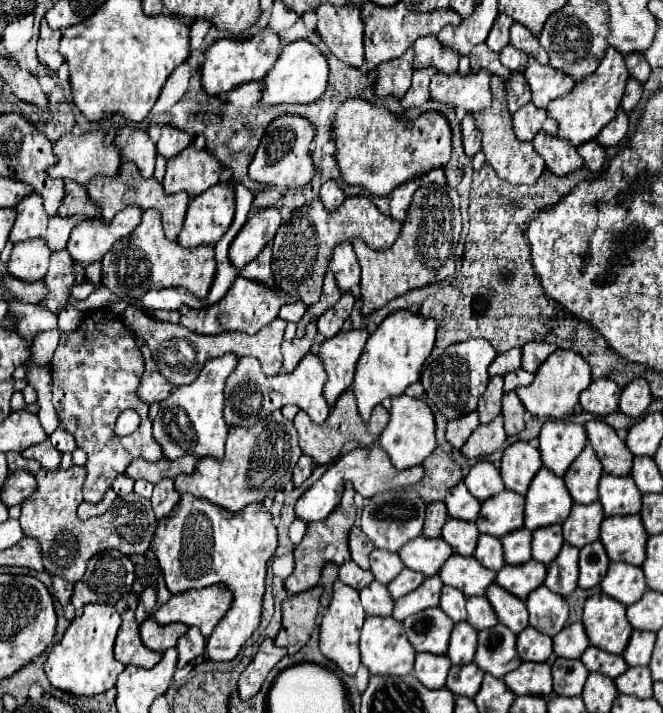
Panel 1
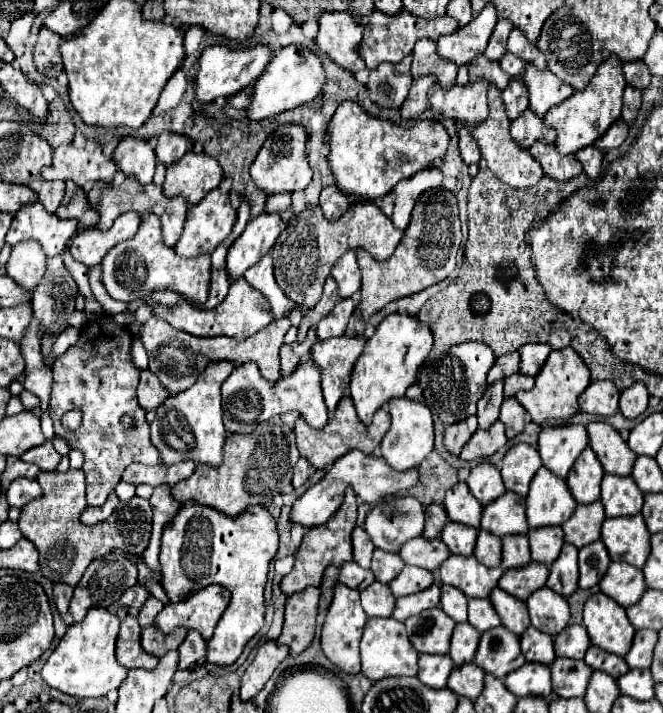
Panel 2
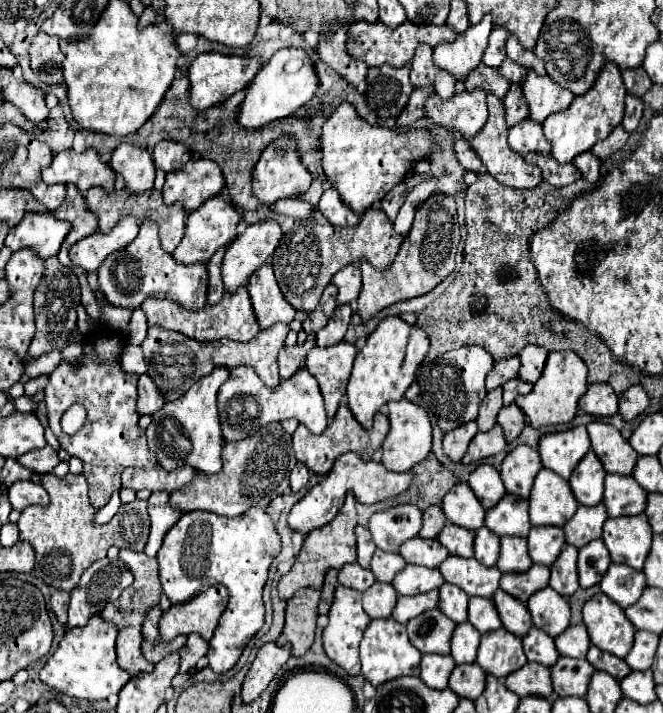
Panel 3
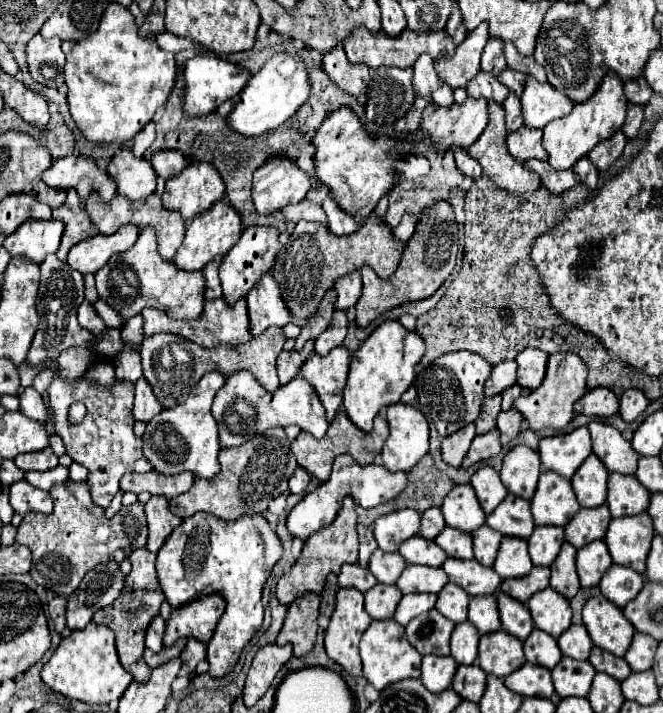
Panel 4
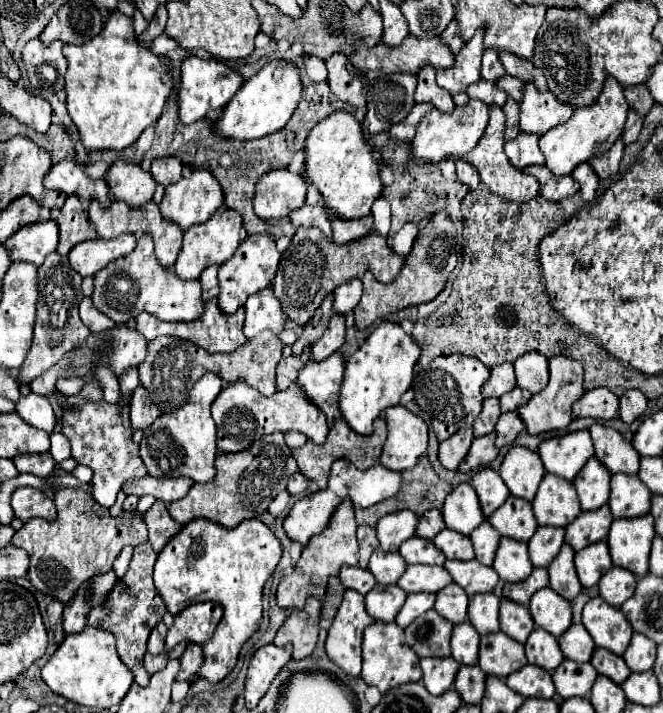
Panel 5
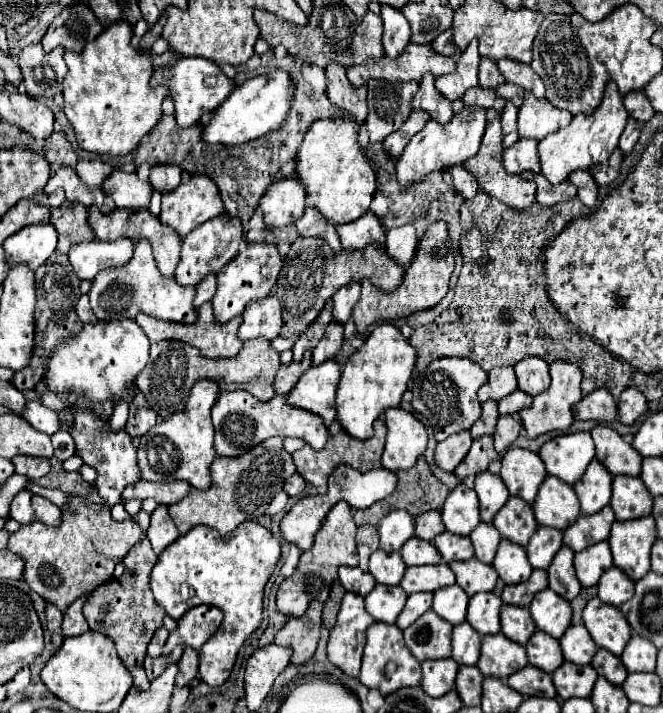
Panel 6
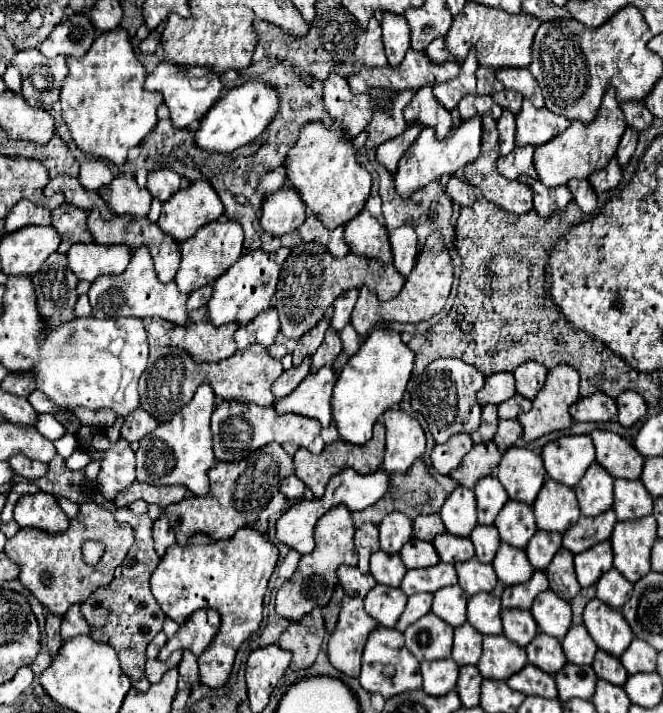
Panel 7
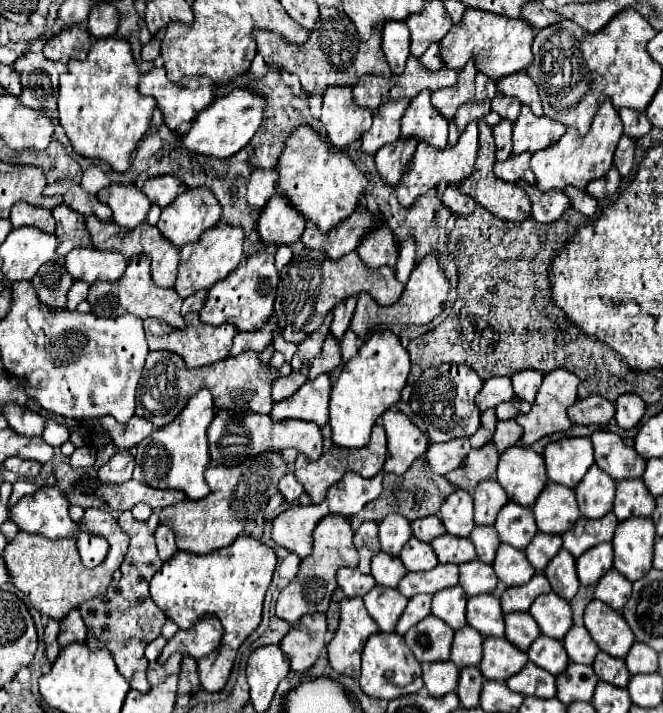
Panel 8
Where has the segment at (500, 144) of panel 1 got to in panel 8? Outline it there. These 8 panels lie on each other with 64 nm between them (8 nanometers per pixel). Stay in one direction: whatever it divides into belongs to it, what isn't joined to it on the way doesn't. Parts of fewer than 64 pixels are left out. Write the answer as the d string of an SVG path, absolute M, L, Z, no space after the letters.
M484 120L478 122L478 130L480 130L480 152L478 152L478 160L476 160L476 168L474 172L464 178L464 182L460 184L460 190L466 192L468 196L472 196L478 204L482 204L484 208L488 208L496 218L502 220L524 220L530 218L530 206L532 202L528 200L528 194L524 188L520 188L518 184L512 182L504 182L494 174L494 162L496 162L496 148L494 148L494 136L492 136L492 126L486 124Z

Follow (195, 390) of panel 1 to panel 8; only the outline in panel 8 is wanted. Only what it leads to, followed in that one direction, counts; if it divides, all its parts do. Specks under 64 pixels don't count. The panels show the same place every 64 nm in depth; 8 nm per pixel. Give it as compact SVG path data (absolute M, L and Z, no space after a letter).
M204 388L192 396L186 408L170 424L158 428L138 444L134 480L148 484L152 488L174 488L186 492L190 500L200 500L208 496L208 484L204 480L204 470L210 466L210 444L208 444L208 424L214 418L212 394Z

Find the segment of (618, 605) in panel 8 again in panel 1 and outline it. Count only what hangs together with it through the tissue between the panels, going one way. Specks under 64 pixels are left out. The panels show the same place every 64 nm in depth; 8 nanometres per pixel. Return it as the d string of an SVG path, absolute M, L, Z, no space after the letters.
M610 562L608 574L602 580L600 588L614 600L620 600L624 606L630 606L646 592L642 568L624 562Z

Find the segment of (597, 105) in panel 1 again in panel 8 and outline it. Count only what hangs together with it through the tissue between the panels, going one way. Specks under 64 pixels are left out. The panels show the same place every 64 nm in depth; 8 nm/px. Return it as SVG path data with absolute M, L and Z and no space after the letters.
M606 98L600 110L596 112L592 128L588 130L586 136L580 136L576 128L568 128L566 134L556 144L532 154L530 168L536 174L538 188L552 190L552 188L566 188L570 184L576 188L586 188L590 180L600 178L604 176L604 172L608 172L608 168L612 166L614 150L622 134L624 134L624 126L618 116L618 110L610 102L610 98Z

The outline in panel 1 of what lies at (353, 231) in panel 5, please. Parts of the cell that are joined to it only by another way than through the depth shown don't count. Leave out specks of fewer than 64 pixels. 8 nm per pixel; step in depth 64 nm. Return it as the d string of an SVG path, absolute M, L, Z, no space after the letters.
M328 180L328 182L322 184L320 200L324 202L324 206L328 206L328 210L336 208L344 198L346 198L346 194L344 194L344 190L340 188L340 184L336 180Z

